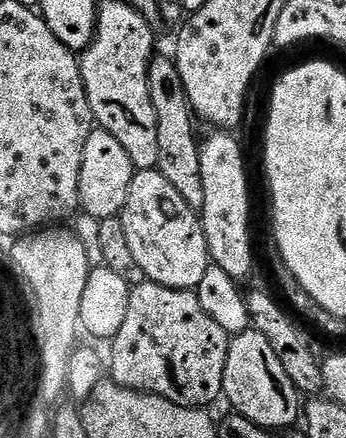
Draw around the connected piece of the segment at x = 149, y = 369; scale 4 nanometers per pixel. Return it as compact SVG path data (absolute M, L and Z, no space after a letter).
M146 280L145 283L132 287L129 294L129 311L125 314L125 322L121 325L121 330L117 330L115 339L110 341L111 358L109 354L109 376L114 383L120 384L122 388L128 388L134 392L145 392L152 396L160 396L177 406L206 409L208 406L211 406L207 404L211 404L215 399L220 399L223 396L225 358L229 354L230 345L231 337L228 336L225 330L221 330L221 326L217 326L217 322L213 322L213 318L209 318L209 314L205 314L205 309L201 306L201 302L194 290L189 288L170 288L169 286L154 284L152 280Z

